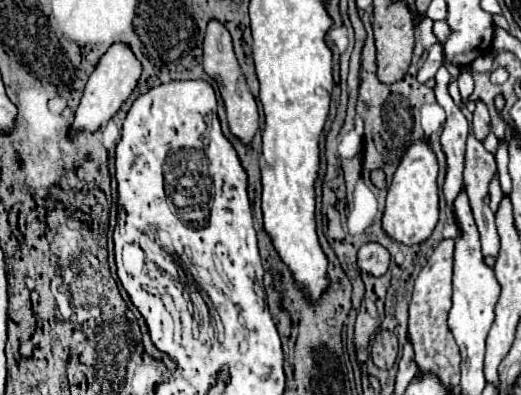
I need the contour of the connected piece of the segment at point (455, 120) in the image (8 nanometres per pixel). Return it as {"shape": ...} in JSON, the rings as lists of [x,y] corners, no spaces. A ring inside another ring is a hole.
{"shape":[[[441,67],[435,73],[433,79],[435,79],[433,91],[435,91],[437,105],[443,107],[443,111],[447,113],[447,121],[445,121],[445,127],[443,127],[443,133],[441,133],[441,145],[443,145],[443,151],[447,155],[447,179],[445,179],[445,185],[443,185],[443,195],[447,199],[447,205],[449,205],[451,215],[455,219],[453,201],[463,191],[465,141],[467,141],[467,135],[469,135],[469,123],[449,95],[449,83],[451,83],[449,71],[445,67]]]}

